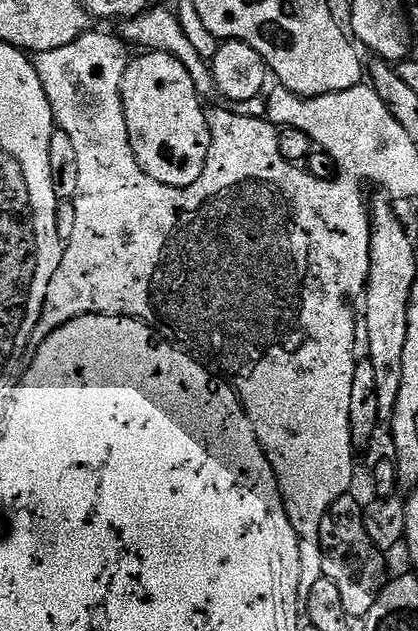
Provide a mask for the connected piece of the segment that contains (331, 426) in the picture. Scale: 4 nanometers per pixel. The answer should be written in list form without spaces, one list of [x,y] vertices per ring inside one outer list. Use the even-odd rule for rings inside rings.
[[[94,33],[81,34],[72,44],[64,44],[64,48],[49,50],[33,59],[40,82],[44,84],[44,90],[52,104],[57,129],[72,136],[72,145],[76,148],[76,164],[80,164],[80,180],[76,196],[72,200],[74,231],[71,232],[70,238],[68,234],[68,241],[62,252],[62,263],[50,285],[46,306],[42,310],[41,325],[46,328],[57,328],[82,314],[111,314],[117,318],[136,318],[150,324],[162,310],[163,324],[175,334],[173,337],[179,343],[191,342],[192,345],[198,346],[197,353],[203,359],[211,358],[223,370],[221,373],[238,391],[238,398],[254,425],[262,451],[278,478],[278,490],[282,494],[282,502],[286,506],[292,528],[298,533],[302,561],[300,590],[303,595],[308,595],[312,592],[313,585],[324,577],[320,534],[323,533],[327,513],[332,504],[340,500],[340,496],[351,493],[350,485],[354,482],[356,447],[350,431],[352,376],[356,376],[356,368],[360,361],[359,355],[356,354],[356,326],[360,321],[360,303],[363,301],[366,281],[370,275],[372,229],[372,214],[368,209],[368,202],[362,199],[363,187],[359,184],[340,184],[336,180],[325,182],[310,175],[301,165],[289,162],[280,154],[279,131],[273,122],[266,118],[236,116],[229,108],[209,111],[210,151],[204,172],[200,180],[196,180],[196,184],[184,187],[169,186],[160,184],[160,180],[152,180],[152,176],[142,171],[134,155],[134,149],[130,147],[128,124],[122,103],[122,85],[124,74],[132,61],[132,54],[129,54],[131,51],[117,33]]]

